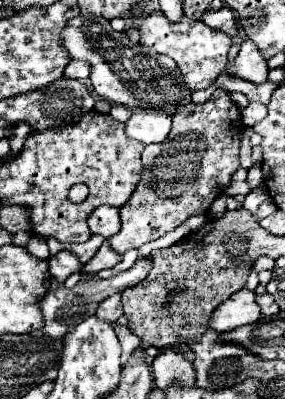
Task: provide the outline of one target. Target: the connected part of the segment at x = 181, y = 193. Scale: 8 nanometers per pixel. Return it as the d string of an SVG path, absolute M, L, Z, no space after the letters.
M216 89L212 99L202 105L188 103L178 107L172 115L172 131L166 143L144 147L142 179L134 195L120 209L120 231L108 237L114 251L124 255L128 249L174 231L194 215L206 215L212 201L226 193L234 171L240 167L238 149L242 131L240 109L222 89Z

